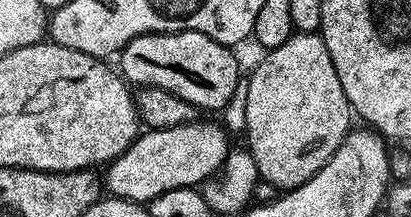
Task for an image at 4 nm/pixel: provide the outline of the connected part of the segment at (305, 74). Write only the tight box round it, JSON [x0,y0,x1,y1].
[246,32,352,192]

